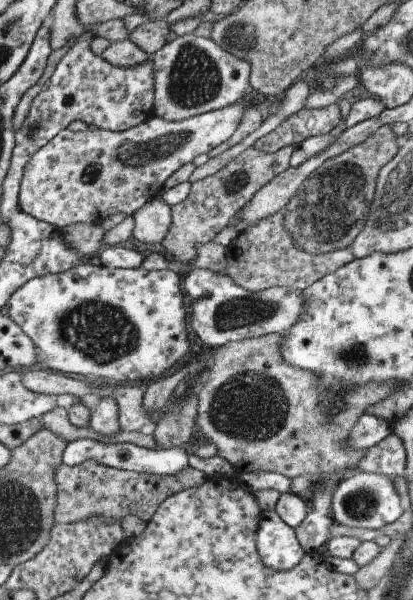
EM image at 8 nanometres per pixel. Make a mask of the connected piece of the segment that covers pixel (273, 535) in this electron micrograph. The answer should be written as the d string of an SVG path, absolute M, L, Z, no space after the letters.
M275 510L262 514L262 524L258 526L256 546L262 562L270 568L294 568L306 555L298 542L295 529L290 528Z

